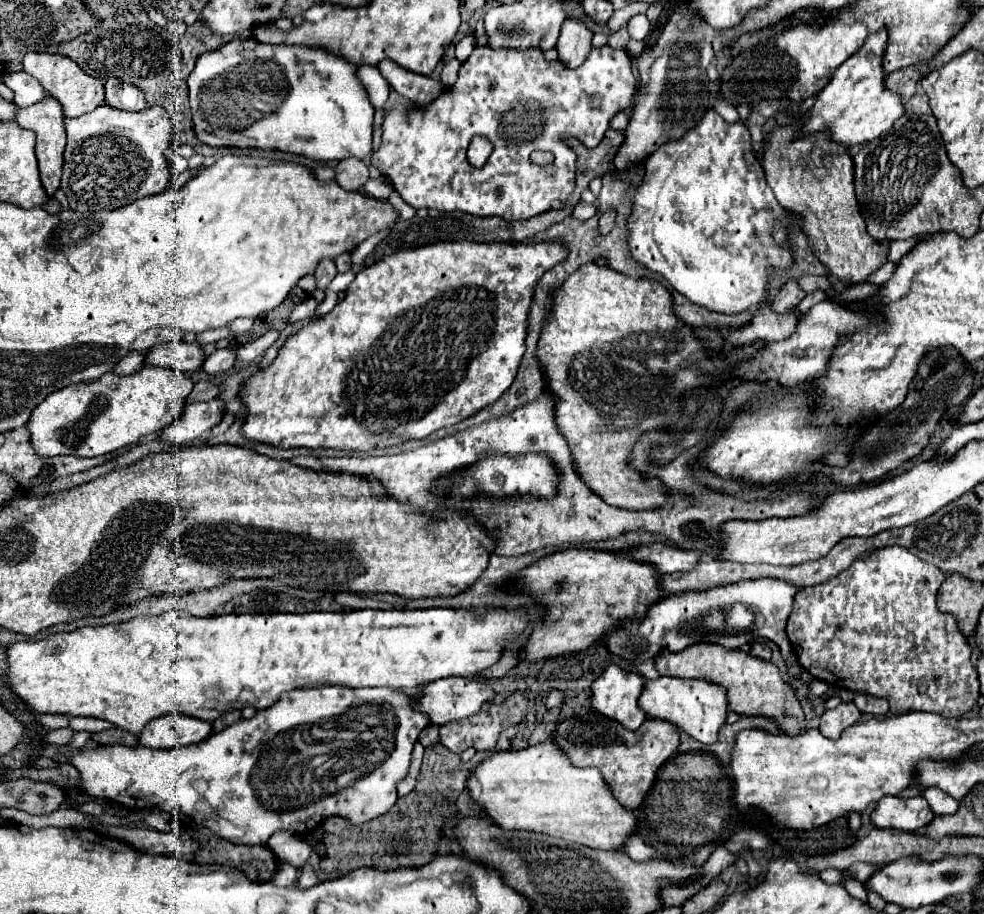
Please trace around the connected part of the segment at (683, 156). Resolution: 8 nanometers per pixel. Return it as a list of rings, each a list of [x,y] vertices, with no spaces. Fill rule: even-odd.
[[[707,110],[701,118],[701,122],[697,122],[697,126],[693,126],[693,130],[685,132],[685,136],[681,140],[669,140],[665,142],[657,152],[653,152],[647,160],[645,160],[645,176],[643,176],[643,182],[641,186],[637,188],[635,192],[635,206],[633,206],[633,212],[631,216],[627,218],[627,244],[629,244],[629,250],[631,250],[631,256],[633,260],[637,260],[639,264],[643,264],[647,270],[651,272],[657,272],[661,274],[665,280],[669,280],[669,284],[681,292],[683,296],[687,296],[691,302],[707,308],[707,310],[713,310],[713,312],[721,312],[721,314],[739,314],[739,312],[747,312],[747,310],[753,310],[761,304],[765,304],[769,300],[769,296],[773,294],[773,280],[775,280],[775,274],[779,272],[787,272],[787,270],[793,270],[795,266],[795,258],[793,258],[793,244],[787,236],[785,244],[777,244],[775,238],[773,238],[773,228],[775,224],[783,224],[783,228],[789,232],[789,228],[801,228],[803,224],[803,216],[795,214],[795,212],[789,212],[785,210],[773,190],[769,188],[767,180],[765,180],[765,172],[753,152],[753,142],[751,142],[751,134],[749,134],[749,128],[745,126],[743,120],[737,120],[733,124],[725,122],[717,112],[713,110]]]

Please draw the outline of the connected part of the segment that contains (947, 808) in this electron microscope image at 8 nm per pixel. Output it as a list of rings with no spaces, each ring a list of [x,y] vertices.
[[[929,788],[923,792],[923,798],[929,802],[933,814],[955,814],[957,810],[957,802],[953,798],[949,798],[949,794],[941,792],[939,788]]]

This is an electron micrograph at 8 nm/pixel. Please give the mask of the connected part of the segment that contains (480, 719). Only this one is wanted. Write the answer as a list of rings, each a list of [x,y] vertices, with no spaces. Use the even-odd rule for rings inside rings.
[[[513,694],[511,698],[507,698],[507,702],[503,704],[485,704],[477,714],[473,714],[471,718],[465,720],[457,720],[457,722],[449,722],[445,726],[441,726],[441,744],[447,746],[449,750],[461,754],[467,748],[475,748],[475,750],[487,750],[493,748],[497,738],[501,736],[503,730],[519,724],[527,714],[527,698],[523,694]]]

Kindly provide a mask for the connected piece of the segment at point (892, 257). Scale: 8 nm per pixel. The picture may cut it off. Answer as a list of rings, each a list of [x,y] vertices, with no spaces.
[[[929,234],[915,236],[907,240],[892,241],[889,245],[887,261],[899,261],[919,241],[919,238],[927,238],[927,236],[929,236]]]

